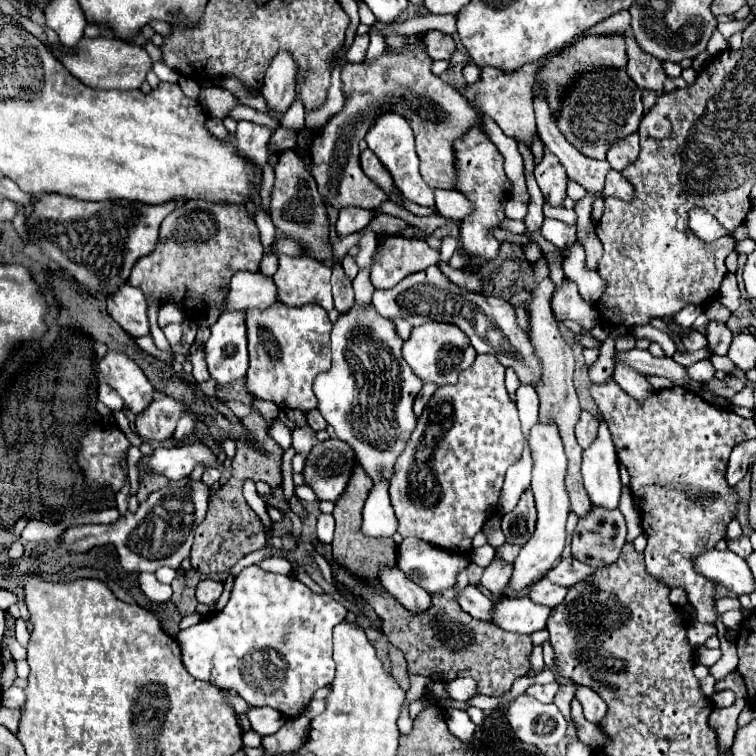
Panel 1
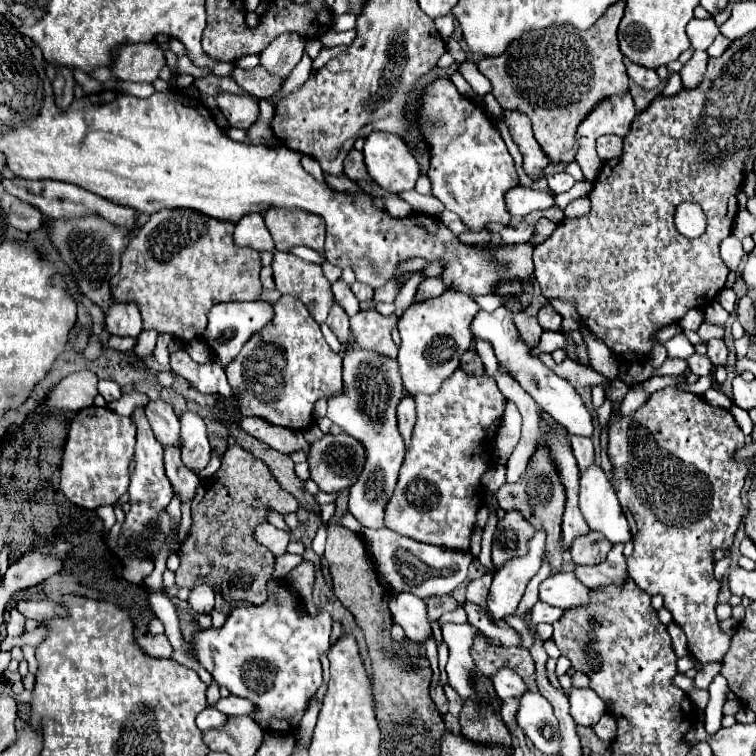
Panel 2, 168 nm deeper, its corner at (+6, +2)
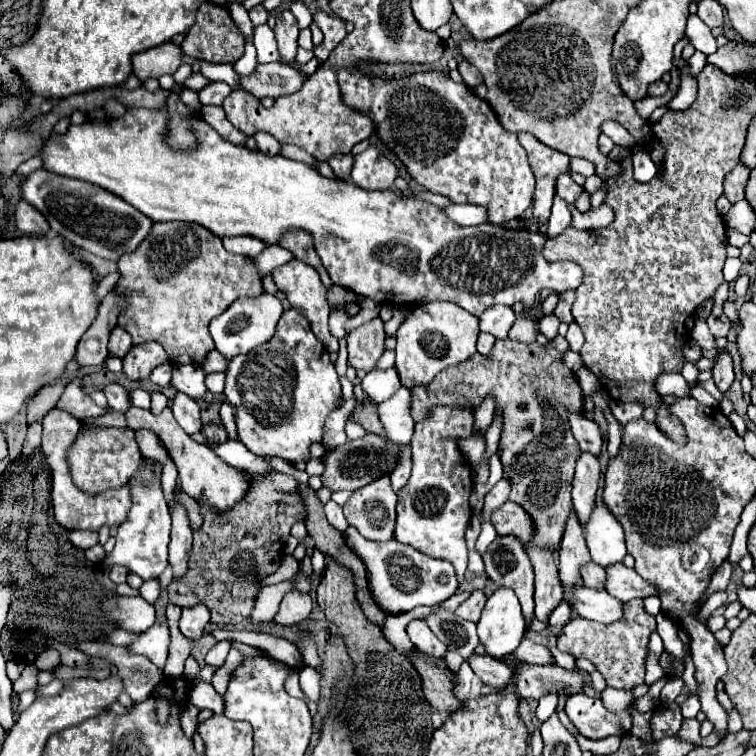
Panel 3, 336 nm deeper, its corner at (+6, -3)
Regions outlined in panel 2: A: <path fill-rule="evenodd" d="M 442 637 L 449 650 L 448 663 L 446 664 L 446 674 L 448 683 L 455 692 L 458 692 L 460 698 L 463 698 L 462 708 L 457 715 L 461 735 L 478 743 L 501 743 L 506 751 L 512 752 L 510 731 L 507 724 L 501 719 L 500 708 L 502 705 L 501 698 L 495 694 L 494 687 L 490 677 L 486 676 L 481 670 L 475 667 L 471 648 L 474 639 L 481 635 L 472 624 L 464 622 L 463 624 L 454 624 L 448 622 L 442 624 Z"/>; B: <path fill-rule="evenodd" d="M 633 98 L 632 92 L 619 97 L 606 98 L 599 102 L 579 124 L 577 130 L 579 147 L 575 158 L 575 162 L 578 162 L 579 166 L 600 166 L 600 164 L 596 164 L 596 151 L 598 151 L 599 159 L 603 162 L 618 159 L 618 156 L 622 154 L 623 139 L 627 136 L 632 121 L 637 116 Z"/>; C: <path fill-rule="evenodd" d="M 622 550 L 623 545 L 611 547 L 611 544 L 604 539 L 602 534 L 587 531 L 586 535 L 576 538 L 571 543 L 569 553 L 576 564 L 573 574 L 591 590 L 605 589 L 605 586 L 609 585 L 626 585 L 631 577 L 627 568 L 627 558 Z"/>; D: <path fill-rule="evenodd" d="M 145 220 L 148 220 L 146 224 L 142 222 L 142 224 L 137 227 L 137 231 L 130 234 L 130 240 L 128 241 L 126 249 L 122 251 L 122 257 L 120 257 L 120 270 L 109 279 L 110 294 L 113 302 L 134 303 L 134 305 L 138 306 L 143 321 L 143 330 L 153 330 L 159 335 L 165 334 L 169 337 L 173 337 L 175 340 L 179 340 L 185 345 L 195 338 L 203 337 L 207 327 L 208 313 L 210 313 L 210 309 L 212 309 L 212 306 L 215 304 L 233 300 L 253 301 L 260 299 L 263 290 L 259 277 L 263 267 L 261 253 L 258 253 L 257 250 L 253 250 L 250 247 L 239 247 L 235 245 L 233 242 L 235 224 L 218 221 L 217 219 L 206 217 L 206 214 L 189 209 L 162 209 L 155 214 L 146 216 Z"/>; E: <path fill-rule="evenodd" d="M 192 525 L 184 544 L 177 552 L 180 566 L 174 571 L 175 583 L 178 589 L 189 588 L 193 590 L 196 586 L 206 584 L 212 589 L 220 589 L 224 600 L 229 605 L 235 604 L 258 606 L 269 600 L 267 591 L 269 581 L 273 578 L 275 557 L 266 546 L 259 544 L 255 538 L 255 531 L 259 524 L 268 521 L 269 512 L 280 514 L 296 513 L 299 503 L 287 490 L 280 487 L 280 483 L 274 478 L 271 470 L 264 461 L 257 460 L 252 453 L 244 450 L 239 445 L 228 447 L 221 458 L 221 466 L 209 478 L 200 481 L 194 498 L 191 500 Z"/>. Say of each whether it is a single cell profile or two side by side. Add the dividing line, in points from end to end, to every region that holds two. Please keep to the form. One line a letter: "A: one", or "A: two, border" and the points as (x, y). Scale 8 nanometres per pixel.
A: two, border (475, 667), (472, 670), (472, 693), (463, 699)
B: two, border (623, 138), (614, 134), (603, 134), (595, 141), (595, 148), (597, 150)
C: two, border (611, 547), (603, 561), (593, 565), (576, 565)
D: one
E: one

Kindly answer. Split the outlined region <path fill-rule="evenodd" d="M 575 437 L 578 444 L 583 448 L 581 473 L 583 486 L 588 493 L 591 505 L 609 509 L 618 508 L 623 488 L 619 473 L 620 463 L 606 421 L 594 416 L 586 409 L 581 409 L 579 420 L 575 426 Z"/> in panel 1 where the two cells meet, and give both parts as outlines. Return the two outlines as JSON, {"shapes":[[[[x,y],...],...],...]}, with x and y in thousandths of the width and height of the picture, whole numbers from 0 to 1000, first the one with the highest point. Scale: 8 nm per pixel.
{"shapes":[[[[769,541],[766,556],[761,563],[761,578],[765,587],[775,594],[788,581],[794,552],[786,550],[780,544]]],[[[795,556],[788,581],[770,597],[771,643],[782,668],[817,672],[823,653],[815,590],[802,557]]]]}

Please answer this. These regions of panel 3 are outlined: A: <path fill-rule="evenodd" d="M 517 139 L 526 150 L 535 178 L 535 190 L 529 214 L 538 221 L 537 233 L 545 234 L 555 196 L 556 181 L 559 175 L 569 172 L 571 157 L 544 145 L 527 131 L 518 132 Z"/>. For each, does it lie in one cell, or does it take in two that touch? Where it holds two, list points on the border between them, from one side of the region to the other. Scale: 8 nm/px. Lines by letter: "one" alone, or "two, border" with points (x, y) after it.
A: one

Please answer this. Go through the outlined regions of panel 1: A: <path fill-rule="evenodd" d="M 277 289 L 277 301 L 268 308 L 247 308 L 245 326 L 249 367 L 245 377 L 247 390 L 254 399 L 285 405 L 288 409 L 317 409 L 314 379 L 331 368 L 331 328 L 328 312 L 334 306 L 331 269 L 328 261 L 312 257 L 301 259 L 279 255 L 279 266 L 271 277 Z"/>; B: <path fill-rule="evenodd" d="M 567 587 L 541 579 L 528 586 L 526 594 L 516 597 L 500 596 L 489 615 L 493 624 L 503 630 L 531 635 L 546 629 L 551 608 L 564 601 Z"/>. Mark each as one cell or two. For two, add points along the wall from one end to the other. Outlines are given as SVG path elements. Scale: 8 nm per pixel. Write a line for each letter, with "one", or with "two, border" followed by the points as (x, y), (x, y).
A: two, border (277, 301), (293, 306), (313, 302), (328, 311)
B: two, border (526, 594), (536, 603), (546, 605), (550, 609)

